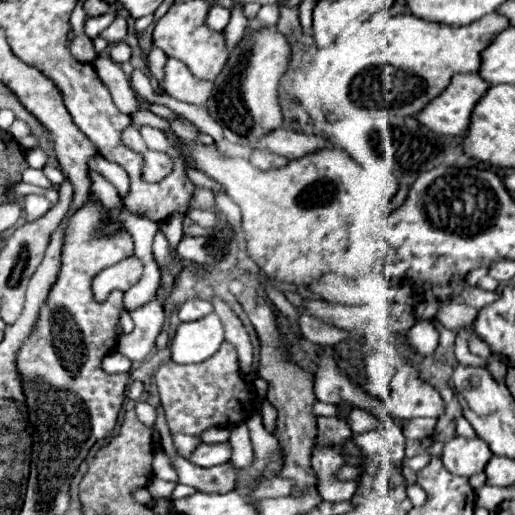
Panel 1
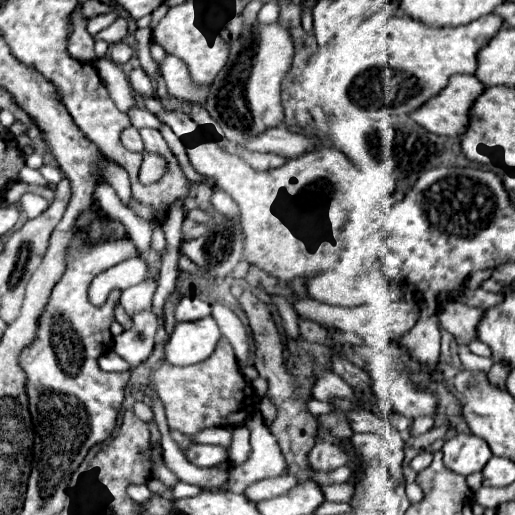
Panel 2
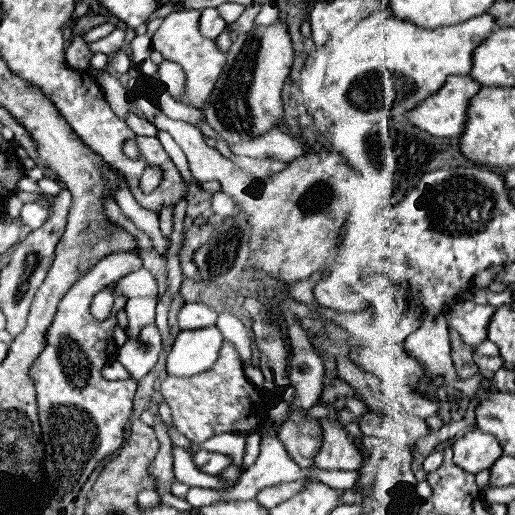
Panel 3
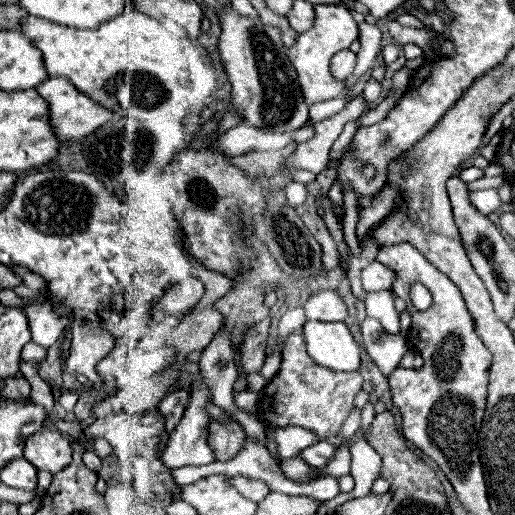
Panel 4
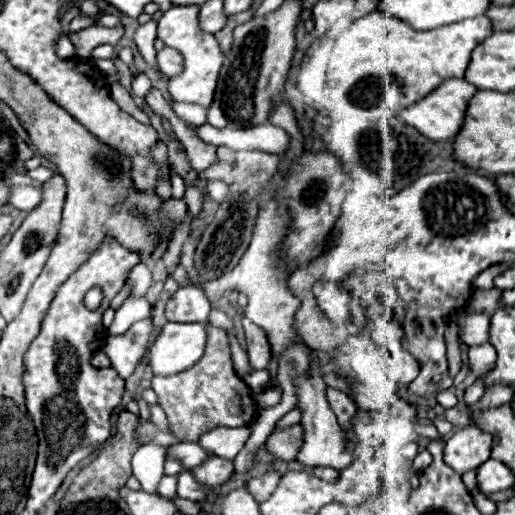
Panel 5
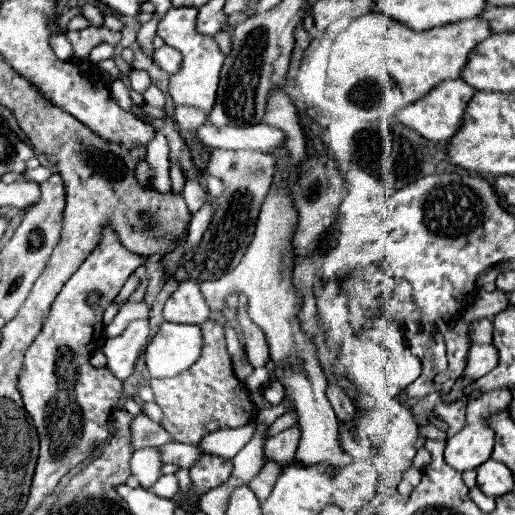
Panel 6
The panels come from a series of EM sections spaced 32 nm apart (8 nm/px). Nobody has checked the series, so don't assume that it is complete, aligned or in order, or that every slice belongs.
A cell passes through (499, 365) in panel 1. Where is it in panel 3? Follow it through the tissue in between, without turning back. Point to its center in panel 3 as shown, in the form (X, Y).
(505, 381)

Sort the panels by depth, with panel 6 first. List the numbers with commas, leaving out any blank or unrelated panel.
6, 5, 4, 3, 2, 1

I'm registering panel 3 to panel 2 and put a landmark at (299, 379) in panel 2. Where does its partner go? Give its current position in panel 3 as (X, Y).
(307, 383)

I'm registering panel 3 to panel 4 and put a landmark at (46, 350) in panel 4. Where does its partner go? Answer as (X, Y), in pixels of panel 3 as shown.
(475, 349)

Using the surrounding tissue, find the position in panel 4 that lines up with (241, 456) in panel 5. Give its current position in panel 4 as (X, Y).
(273, 456)

